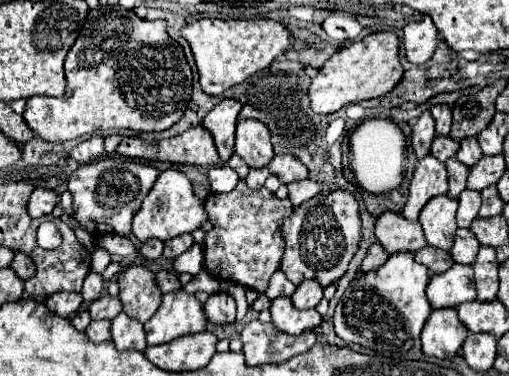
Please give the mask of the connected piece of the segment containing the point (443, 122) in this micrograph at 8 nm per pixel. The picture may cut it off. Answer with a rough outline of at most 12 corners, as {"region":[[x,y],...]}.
{"region":[[437,104],[429,112],[437,134],[449,134],[451,108]]}

